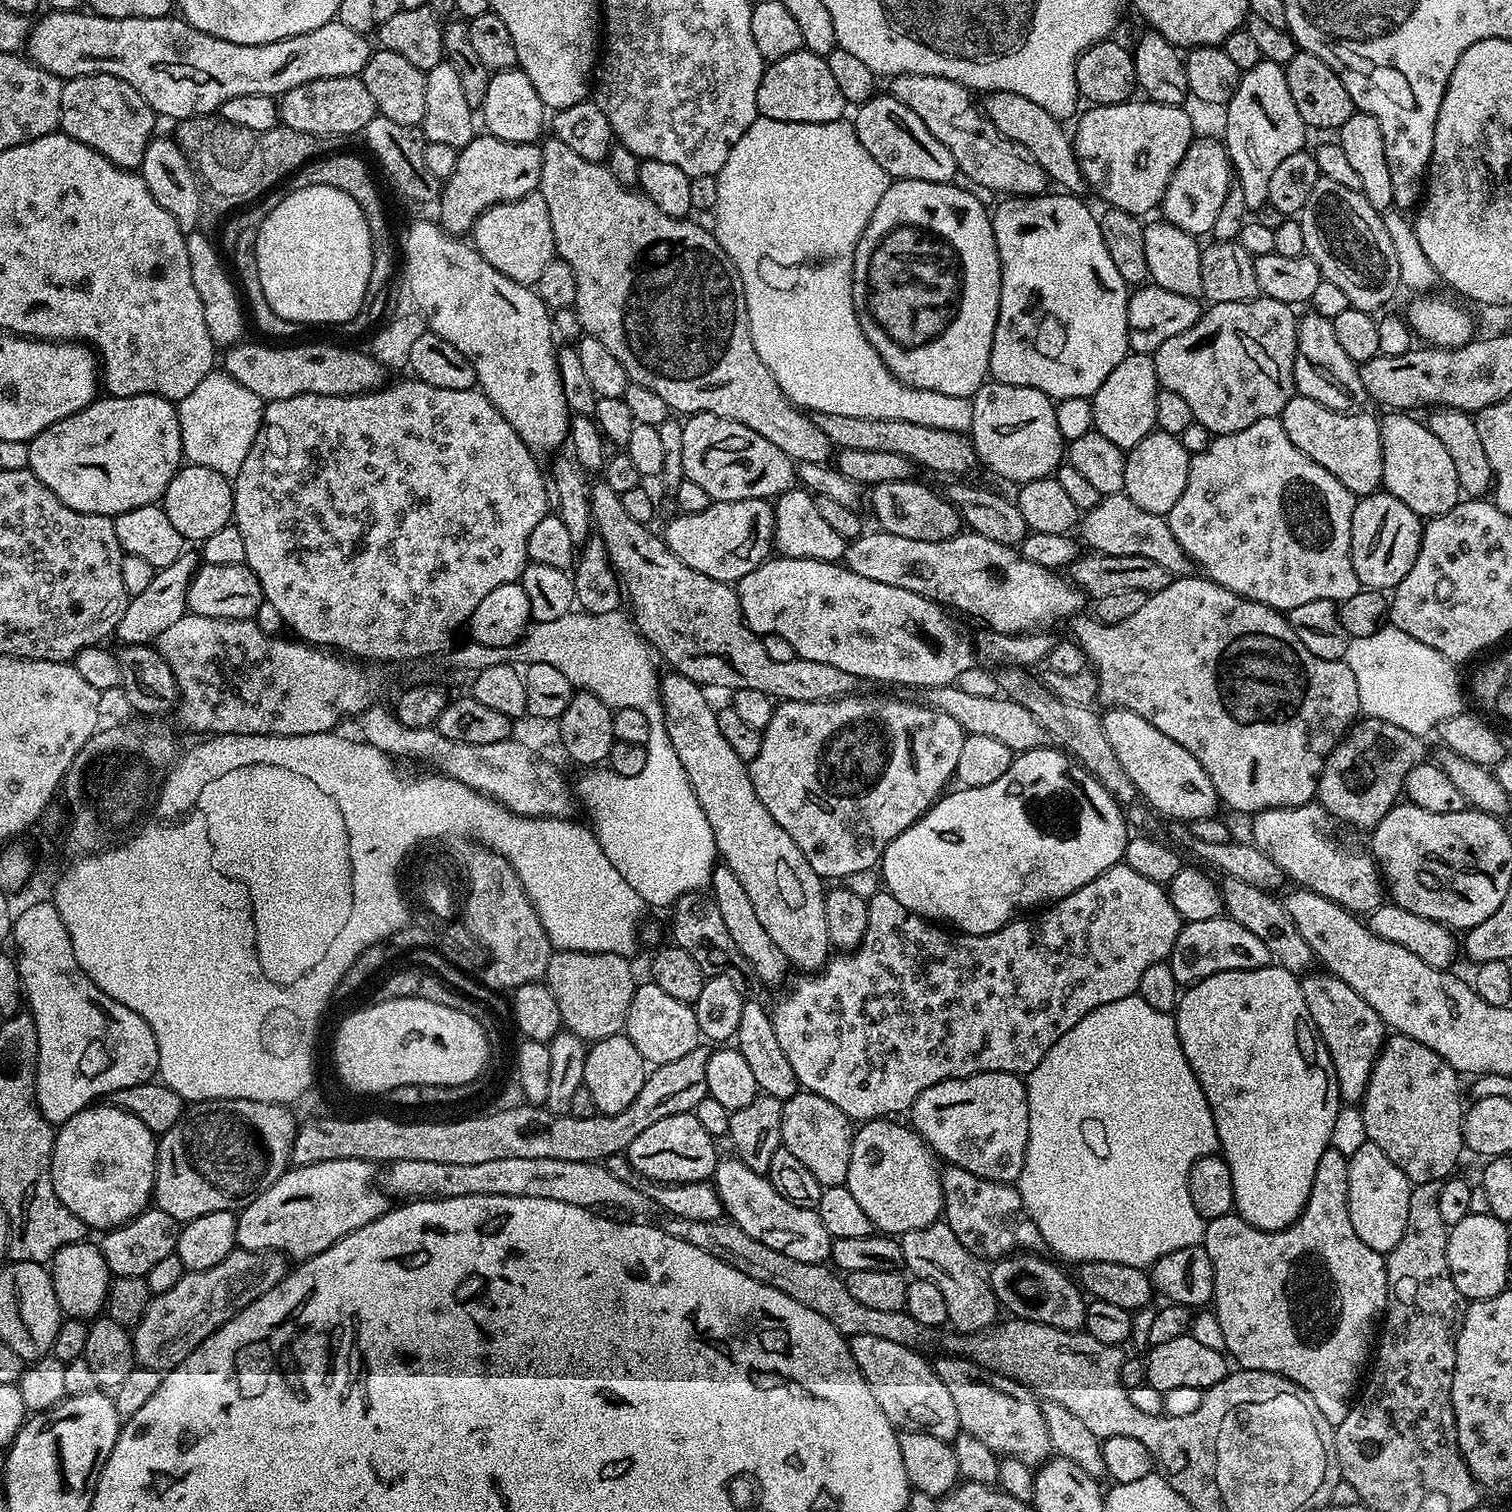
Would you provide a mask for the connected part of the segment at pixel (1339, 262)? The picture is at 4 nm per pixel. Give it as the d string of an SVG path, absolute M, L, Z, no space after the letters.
M1322 178L1310 190L1298 219L1306 255L1316 263L1323 279L1342 289L1351 307L1375 313L1396 291L1401 291L1394 242L1386 234L1382 213L1370 206L1363 192Z

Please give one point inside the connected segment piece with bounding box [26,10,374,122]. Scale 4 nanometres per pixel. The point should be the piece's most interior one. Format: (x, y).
(183, 72)

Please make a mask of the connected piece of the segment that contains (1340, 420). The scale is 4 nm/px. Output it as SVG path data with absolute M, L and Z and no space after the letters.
M1293 394L1278 419L1282 422L1282 430L1286 430L1286 438L1290 438L1306 458L1318 462L1322 470L1330 470L1353 496L1359 498L1381 491L1384 479L1380 420L1372 417L1368 410L1335 412L1322 406L1322 402L1314 402L1314 398Z

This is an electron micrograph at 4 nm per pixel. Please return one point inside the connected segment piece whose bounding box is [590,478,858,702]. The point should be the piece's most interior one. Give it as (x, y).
(696, 622)

